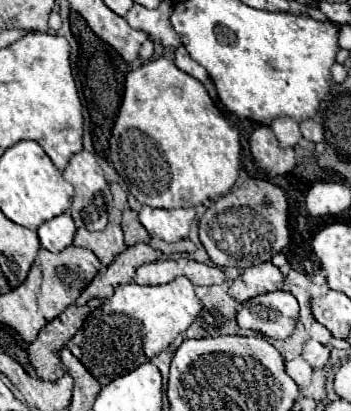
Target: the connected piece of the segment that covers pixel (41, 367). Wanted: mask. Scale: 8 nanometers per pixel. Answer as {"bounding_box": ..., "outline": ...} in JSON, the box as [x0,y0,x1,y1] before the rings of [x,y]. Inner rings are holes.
{"bounding_box":[29,307,89,381],"outline":[[[67,307],[59,317],[49,321],[41,331],[37,341],[29,345],[29,361],[35,367],[37,375],[47,381],[55,381],[65,375],[63,365],[59,361],[59,351],[65,343],[79,331],[85,317],[89,315],[89,307]]]}

